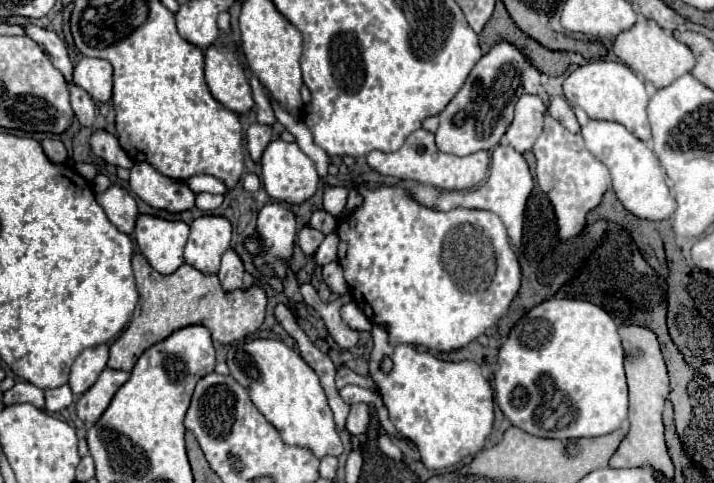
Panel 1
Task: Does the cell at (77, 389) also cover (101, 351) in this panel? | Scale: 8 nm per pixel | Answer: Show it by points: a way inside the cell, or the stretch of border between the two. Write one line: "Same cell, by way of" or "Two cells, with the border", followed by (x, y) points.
Same cell, by way of (82, 374)

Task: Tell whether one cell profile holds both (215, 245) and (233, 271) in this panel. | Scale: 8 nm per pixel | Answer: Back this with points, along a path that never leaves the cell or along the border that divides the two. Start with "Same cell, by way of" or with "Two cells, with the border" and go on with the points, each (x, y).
Two cells, with the border (217, 274), (221, 265), (222, 255), (229, 248), (231, 248)

